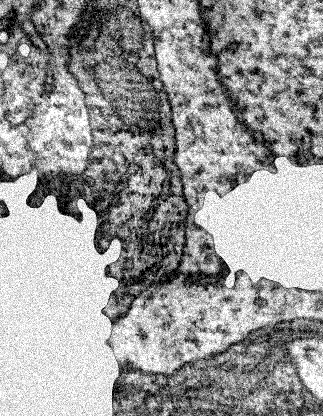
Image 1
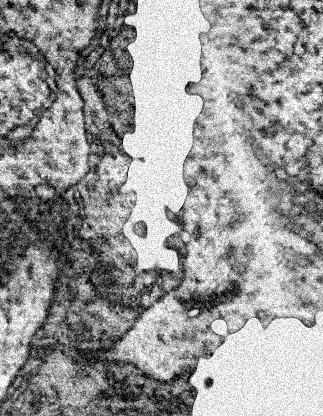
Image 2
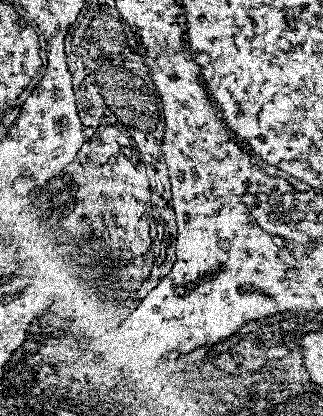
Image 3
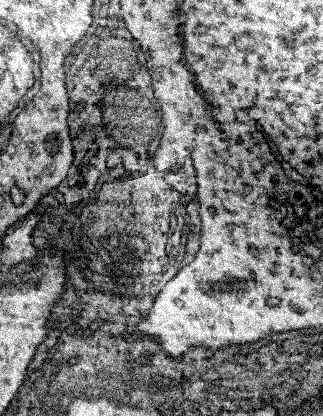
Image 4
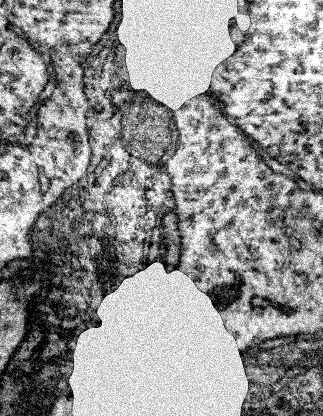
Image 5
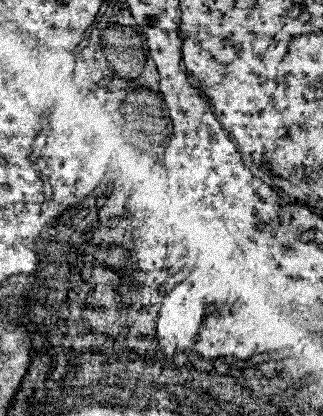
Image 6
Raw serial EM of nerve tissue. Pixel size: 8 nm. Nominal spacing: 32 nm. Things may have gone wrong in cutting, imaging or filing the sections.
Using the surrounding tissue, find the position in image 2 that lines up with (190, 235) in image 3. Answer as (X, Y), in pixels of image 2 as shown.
(200, 254)

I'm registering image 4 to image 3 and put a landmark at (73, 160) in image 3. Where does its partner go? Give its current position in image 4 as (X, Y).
(62, 181)

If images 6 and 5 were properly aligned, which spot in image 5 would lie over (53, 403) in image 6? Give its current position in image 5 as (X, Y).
(42, 380)

